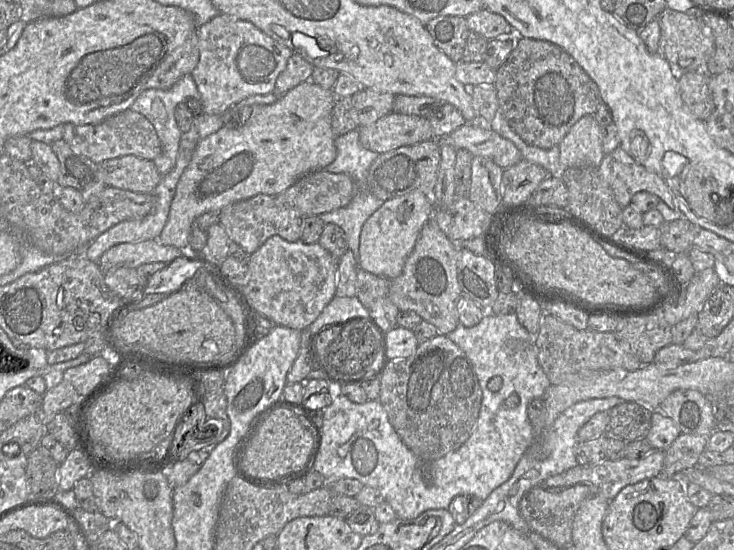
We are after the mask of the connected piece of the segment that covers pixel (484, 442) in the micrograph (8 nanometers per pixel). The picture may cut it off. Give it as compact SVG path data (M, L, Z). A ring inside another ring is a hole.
M490 309L484 311L485 315L477 325L467 328L458 323L456 328L446 335L472 363L482 390L482 400L477 423L469 439L456 451L432 460L432 485L427 485L415 471L417 455L396 433L380 401L368 399L364 403L355 403L340 392L336 392L332 403L323 409L321 445L313 469L320 473L326 482L353 478L364 486L378 489L385 502L395 511L397 518L401 519L415 519L429 509L448 509L452 499L458 495L472 495L484 500L495 488L507 481L522 455L535 441L535 430L528 419L527 407L532 400L542 399L550 382L538 363L538 348L534 343L534 335L519 323L516 313L494 315ZM493 377L502 378L502 386L497 391L488 388L488 382Z

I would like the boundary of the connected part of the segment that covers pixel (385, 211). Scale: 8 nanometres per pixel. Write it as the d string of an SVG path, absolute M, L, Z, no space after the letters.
M414 190L385 201L364 223L359 243L358 266L386 279L398 277L414 249L424 224L432 217L430 192Z

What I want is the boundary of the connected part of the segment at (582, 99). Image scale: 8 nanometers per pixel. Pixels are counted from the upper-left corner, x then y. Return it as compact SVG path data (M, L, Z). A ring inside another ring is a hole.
M520 39L497 70L493 87L510 127L527 144L542 149L558 146L581 117L593 116L602 103L596 83L576 60L545 40Z

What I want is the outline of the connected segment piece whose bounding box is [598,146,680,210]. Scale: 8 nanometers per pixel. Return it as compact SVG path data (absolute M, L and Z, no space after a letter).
M621 146L604 155L598 168L622 209L630 204L634 194L646 191L658 196L669 208L680 210L664 180L638 164Z

